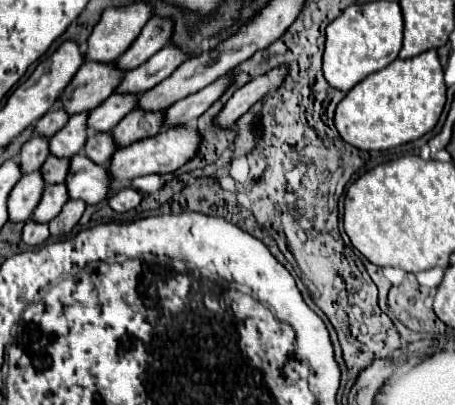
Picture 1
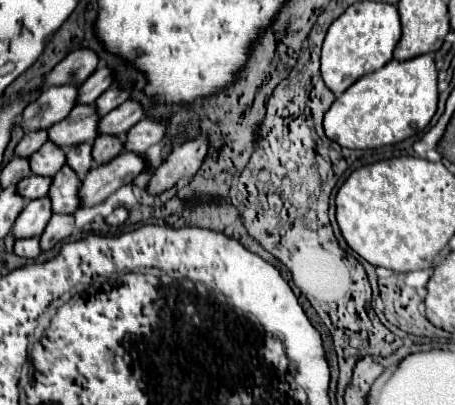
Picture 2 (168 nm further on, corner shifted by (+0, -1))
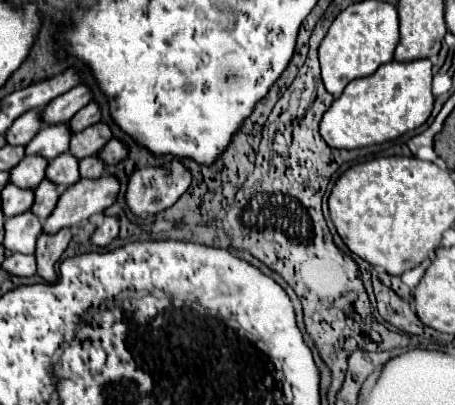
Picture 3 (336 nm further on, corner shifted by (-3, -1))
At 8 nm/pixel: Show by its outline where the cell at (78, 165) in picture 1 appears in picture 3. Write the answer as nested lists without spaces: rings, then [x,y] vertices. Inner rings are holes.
[[[42,180],[36,188],[34,188],[34,204],[32,204],[32,212],[40,218],[40,222],[44,222],[52,208],[56,206],[56,200],[58,200],[58,194],[56,188],[52,188],[52,184],[48,184],[48,180]]]

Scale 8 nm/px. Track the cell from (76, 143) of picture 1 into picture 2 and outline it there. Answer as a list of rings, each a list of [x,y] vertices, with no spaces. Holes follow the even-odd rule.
[[[45,142],[43,148],[31,156],[31,172],[41,176],[55,176],[65,164],[65,148],[53,142]]]

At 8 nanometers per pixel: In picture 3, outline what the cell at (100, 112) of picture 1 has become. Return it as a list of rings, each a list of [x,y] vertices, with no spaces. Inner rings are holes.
[[[54,124],[48,128],[40,128],[38,134],[26,144],[26,156],[36,154],[46,160],[54,160],[58,154],[68,150],[68,140],[72,132],[68,132],[68,124]]]

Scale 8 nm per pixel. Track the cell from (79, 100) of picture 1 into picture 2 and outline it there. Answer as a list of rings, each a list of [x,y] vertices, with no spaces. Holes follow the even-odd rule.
[[[63,84],[63,86],[51,86],[41,92],[35,104],[29,104],[21,116],[21,122],[29,130],[41,130],[57,124],[59,120],[65,120],[69,112],[79,104],[79,84]]]

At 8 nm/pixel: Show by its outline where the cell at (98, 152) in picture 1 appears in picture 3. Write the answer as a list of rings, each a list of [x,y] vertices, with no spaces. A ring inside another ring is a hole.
[[[68,152],[60,154],[58,158],[50,160],[46,166],[46,178],[54,182],[58,188],[68,188],[80,180],[78,174],[78,160],[72,160]]]

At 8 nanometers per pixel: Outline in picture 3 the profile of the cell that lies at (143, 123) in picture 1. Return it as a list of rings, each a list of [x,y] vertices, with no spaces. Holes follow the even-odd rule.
[[[88,156],[88,158],[80,160],[78,170],[80,170],[80,178],[96,180],[96,178],[102,176],[102,172],[104,172],[104,164],[100,164],[100,158],[98,158],[98,156]]]

